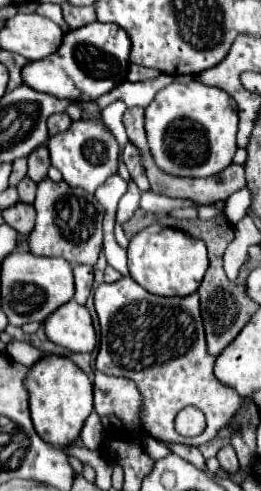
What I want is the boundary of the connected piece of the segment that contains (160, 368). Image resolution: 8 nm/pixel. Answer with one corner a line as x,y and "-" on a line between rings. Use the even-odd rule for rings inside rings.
124,276
114,284
100,284
96,288
94,310
100,322
100,348
94,368
136,384
142,396
140,422
152,436
166,442
200,446
210,442
238,412
238,394
214,380
212,366
216,358
206,352
198,292
172,298
154,296
130,276
-
186,406
200,408
208,420
206,430
196,438
180,436
174,430
174,418

